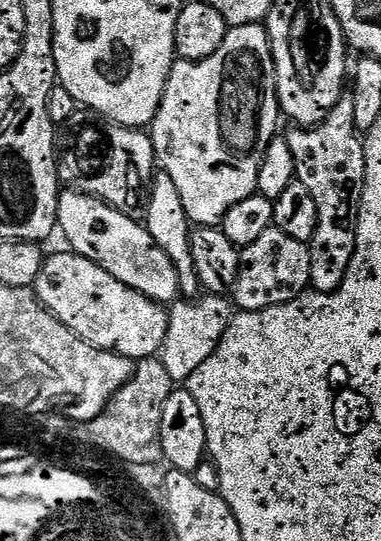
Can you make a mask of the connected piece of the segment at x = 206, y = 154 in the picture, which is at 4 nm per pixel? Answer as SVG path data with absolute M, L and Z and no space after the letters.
M254 22L244 26L232 26L228 29L221 48L217 48L217 52L213 52L213 56L209 56L200 62L176 61L167 81L159 110L156 112L154 120L151 121L149 135L155 149L156 163L161 167L162 173L167 174L169 180L173 180L177 193L180 194L181 200L185 203L187 217L196 227L218 227L225 215L233 208L233 204L241 204L241 200L253 196L258 191L263 157L271 141L280 133L279 122L281 123L281 111L279 109L279 97L277 96L275 65L273 64L273 52L271 51L271 41L267 35L266 25Z

